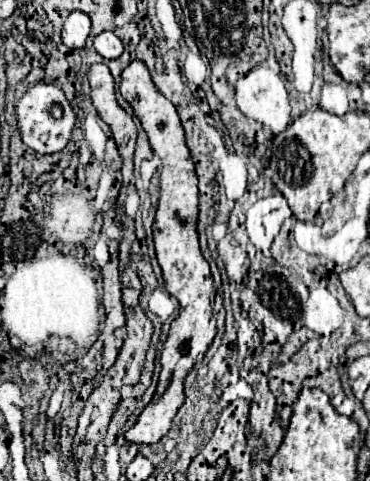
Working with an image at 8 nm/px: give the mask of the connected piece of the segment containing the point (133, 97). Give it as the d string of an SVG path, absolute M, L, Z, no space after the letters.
M142 60L130 62L120 80L120 94L130 102L134 114L142 122L154 154L162 160L160 170L160 200L154 220L154 244L156 256L166 280L166 290L178 298L180 314L172 322L170 334L162 350L162 372L160 382L150 404L138 416L138 422L126 432L126 440L134 444L156 444L172 426L178 408L184 404L184 378L196 362L200 362L216 336L216 318L210 304L212 292L212 272L204 260L198 246L198 178L194 172L194 162L186 146L184 128L176 106L164 98L164 94L154 86L152 76Z

